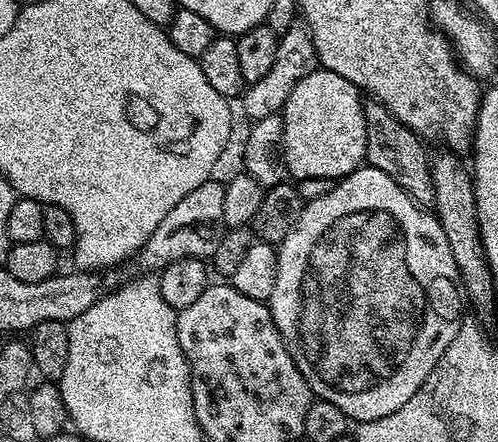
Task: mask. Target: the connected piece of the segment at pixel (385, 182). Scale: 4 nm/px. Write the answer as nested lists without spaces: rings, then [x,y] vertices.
[[[363,165],[357,167],[351,175],[335,182],[332,193],[324,193],[324,197],[309,200],[300,213],[300,221],[296,221],[294,231],[277,244],[278,268],[276,269],[276,289],[272,289],[272,297],[268,306],[274,324],[287,349],[292,353],[304,381],[308,381],[311,392],[317,398],[336,405],[346,414],[347,419],[363,423],[376,421],[380,417],[388,417],[388,413],[396,413],[400,405],[405,405],[424,385],[428,373],[436,369],[436,361],[444,357],[444,349],[452,345],[452,337],[456,337],[456,329],[460,329],[464,318],[464,292],[458,281],[456,261],[452,257],[452,249],[448,249],[448,237],[444,237],[444,229],[440,229],[437,218],[429,210],[415,203],[413,197],[404,193],[400,185],[388,173],[378,167]]]

